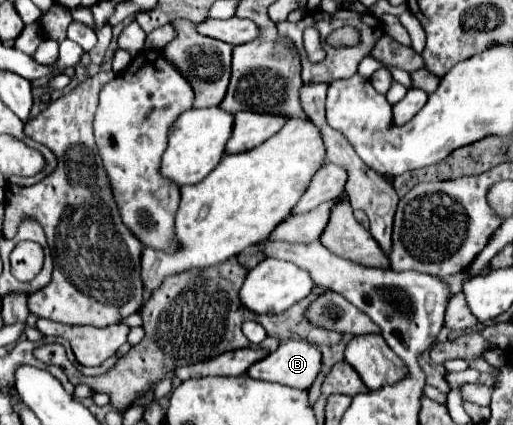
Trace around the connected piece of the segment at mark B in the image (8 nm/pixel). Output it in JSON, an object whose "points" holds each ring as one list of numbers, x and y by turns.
{"points":[[288,340,264,360,250,366,248,376,256,380,278,382,298,390,306,390,316,380,322,366,322,352,302,340]]}

